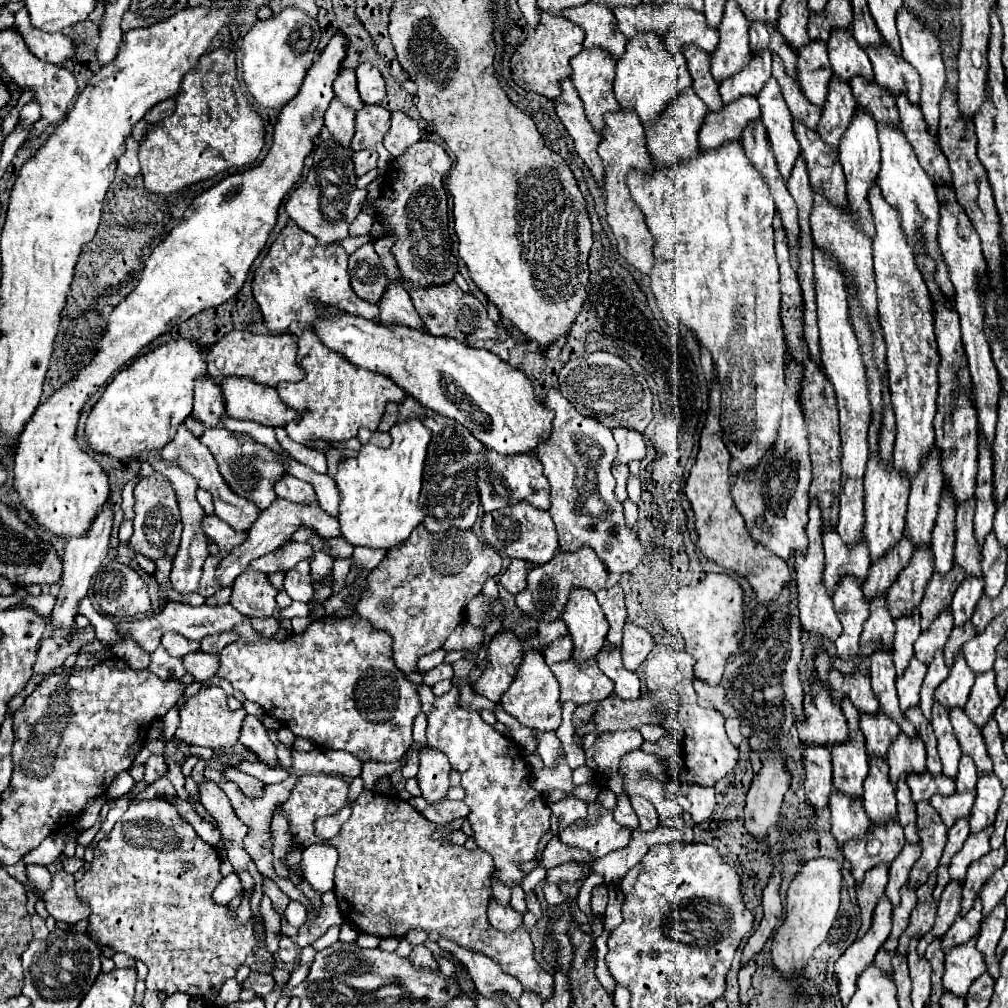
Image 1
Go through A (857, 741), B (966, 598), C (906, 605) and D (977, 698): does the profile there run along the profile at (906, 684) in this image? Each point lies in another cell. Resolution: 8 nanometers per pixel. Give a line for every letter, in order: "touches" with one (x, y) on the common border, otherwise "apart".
A: apart
B: apart
C: apart
D: apart

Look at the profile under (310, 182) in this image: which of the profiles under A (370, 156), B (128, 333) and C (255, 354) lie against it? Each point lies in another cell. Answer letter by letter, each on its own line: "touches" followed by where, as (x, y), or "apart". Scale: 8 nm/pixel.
A: touches (353, 166)
B: touches (312, 143)
C: apart

